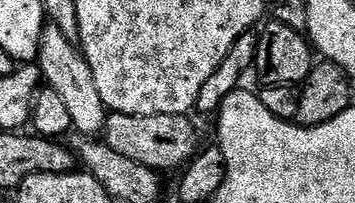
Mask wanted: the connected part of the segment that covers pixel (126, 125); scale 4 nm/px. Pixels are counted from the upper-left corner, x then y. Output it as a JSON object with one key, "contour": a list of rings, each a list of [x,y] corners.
{"contour":[[[110,112],[106,117],[104,142],[116,154],[124,154],[124,158],[132,158],[132,162],[140,162],[155,170],[162,168],[178,168],[190,163],[194,153],[199,151],[198,132],[190,121],[189,115],[173,116],[172,114],[156,114],[155,116],[133,116]]]}

